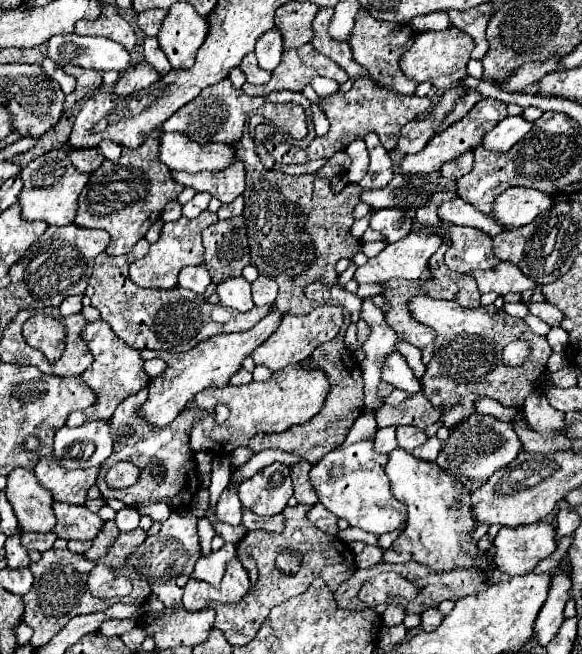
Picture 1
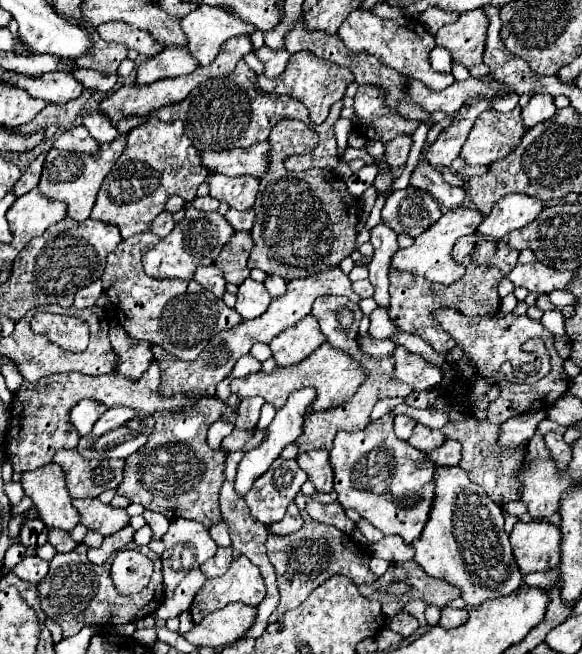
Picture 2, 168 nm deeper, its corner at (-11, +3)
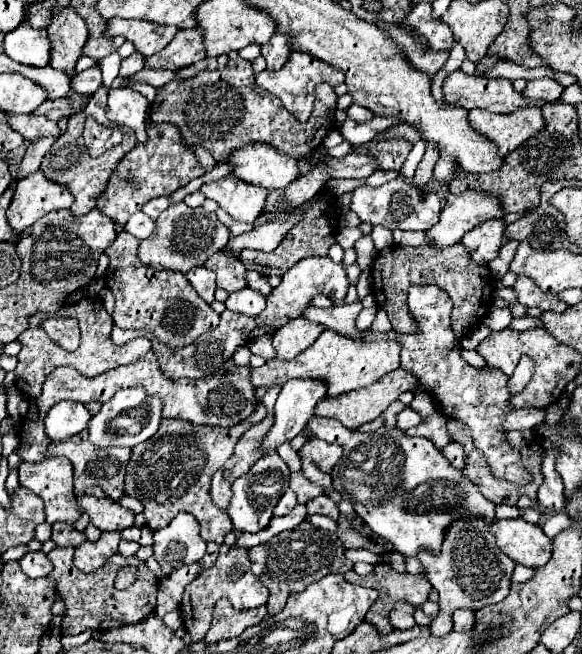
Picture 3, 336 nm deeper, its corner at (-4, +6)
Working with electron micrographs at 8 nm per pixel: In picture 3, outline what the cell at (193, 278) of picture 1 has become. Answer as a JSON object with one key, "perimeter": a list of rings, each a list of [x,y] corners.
{"perimeter":[[[203,266],[195,268],[195,270],[189,270],[187,272],[187,280],[191,282],[191,286],[197,290],[197,294],[207,302],[211,304],[215,298],[215,274]]]}

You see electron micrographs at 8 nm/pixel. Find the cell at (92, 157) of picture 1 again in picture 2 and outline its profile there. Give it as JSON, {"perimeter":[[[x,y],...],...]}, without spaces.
{"perimeter":[[[84,125],[72,127],[60,137],[56,137],[54,147],[64,149],[64,151],[74,151],[74,153],[84,153],[84,155],[96,155],[100,151],[98,141],[88,133]]]}

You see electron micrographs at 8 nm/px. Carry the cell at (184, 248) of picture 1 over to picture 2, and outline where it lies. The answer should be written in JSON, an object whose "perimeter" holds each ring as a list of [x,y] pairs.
{"perimeter":[[[188,205],[184,221],[178,223],[172,233],[164,237],[154,249],[146,251],[146,255],[142,257],[144,271],[154,279],[192,279],[196,267],[212,265],[216,261],[220,249],[228,243],[232,233],[232,225],[228,225],[224,215],[220,215],[218,211],[202,213]]]}

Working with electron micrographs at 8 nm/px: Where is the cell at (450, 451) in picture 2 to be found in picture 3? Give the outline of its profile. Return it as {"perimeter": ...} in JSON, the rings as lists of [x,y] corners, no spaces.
{"perimeter":[[[449,442],[445,448],[443,448],[443,454],[445,458],[459,470],[465,468],[465,452],[463,452],[463,446],[457,444],[457,442]]]}

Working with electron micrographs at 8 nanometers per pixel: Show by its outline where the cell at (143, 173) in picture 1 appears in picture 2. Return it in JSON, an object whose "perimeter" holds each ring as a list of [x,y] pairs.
{"perimeter":[[[152,115],[146,123],[128,133],[126,149],[106,175],[90,217],[116,225],[122,239],[134,237],[136,233],[146,233],[150,231],[152,221],[164,211],[168,197],[178,195],[190,203],[206,175],[208,169],[200,163],[200,153],[186,137],[182,123],[164,123]]]}

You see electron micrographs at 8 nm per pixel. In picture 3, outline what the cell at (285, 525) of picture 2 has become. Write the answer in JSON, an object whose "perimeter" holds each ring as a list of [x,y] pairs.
{"perimeter":[[[287,490],[283,496],[281,496],[281,502],[275,506],[275,516],[285,516],[289,514],[293,508],[295,508],[297,500],[295,500],[295,492],[293,490]]]}

